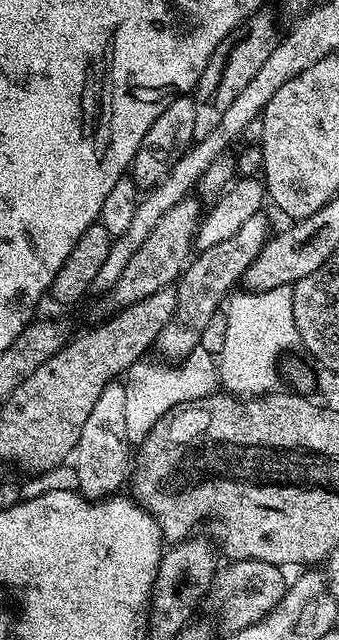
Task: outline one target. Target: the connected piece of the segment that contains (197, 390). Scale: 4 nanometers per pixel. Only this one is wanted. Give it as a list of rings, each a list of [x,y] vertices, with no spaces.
[[[201,346],[194,348],[192,354],[184,357],[177,366],[166,362],[146,363],[133,364],[128,373],[130,381],[126,380],[124,384],[127,394],[127,405],[124,407],[127,438],[134,446],[142,444],[144,438],[148,438],[152,426],[156,426],[156,422],[160,422],[164,414],[181,404],[213,396],[220,384],[215,353],[204,350]]]

